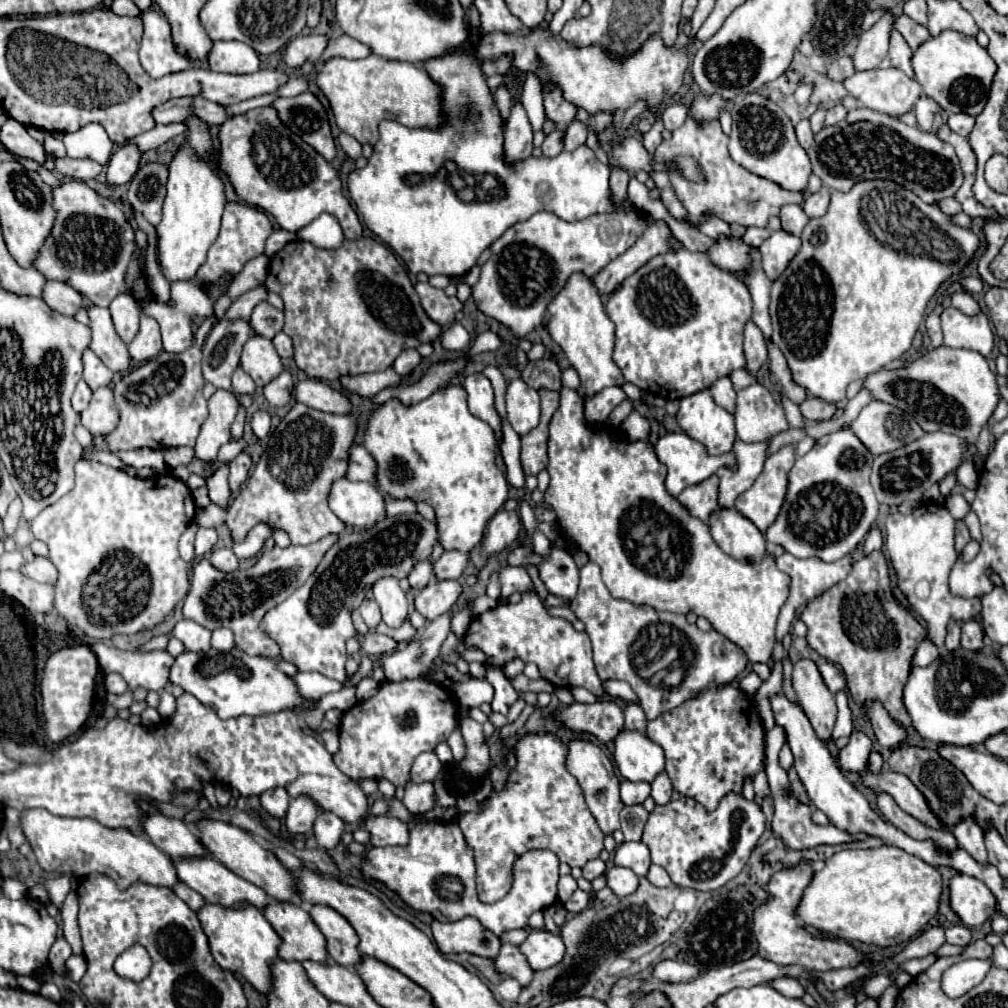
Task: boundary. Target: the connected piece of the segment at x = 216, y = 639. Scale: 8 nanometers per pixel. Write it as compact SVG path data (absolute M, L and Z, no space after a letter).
M226 627L212 631L212 647L218 651L230 651L234 647L234 635Z

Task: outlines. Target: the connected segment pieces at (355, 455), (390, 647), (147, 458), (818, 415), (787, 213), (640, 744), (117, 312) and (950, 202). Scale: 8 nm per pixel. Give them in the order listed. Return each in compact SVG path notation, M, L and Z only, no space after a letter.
M354 445L350 449L350 467L346 477L350 481L366 481L376 485L376 461L370 457L366 447Z
M368 631L366 635L358 633L360 635L360 647L366 655L382 655L382 653L392 653L396 649L396 641L388 635L378 635L374 631Z
M142 447L142 449L136 449L136 451L112 451L112 455L122 459L130 467L150 467L150 469L156 469L156 471L166 469L166 463L164 463L162 453L158 449Z
M810 397L806 399L802 405L800 405L800 411L806 419L812 419L812 421L826 421L830 419L834 413L836 413L836 405L834 403L826 403L822 399L816 399L816 397Z
M784 205L780 209L780 221L782 221L782 229L788 231L790 235L800 235L802 229L806 227L806 223L810 221L800 205Z
M622 729L614 739L614 761L628 781L648 781L664 771L664 751L646 733Z
M118 295L110 303L110 315L116 327L116 333L122 337L124 343L130 343L138 333L140 325L140 307L132 295Z
M952 197L940 199L940 201L936 201L934 205L936 205L940 211L944 211L946 215L956 215L956 213L960 213L960 203L958 203L956 199L952 199Z

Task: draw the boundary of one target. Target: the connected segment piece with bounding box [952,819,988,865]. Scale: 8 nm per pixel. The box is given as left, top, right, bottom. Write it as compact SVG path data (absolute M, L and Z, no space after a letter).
M966 819L966 821L958 823L952 833L958 839L958 845L968 855L972 855L982 865L988 863L988 853L986 853L986 847L984 847L984 831L976 825L974 819Z

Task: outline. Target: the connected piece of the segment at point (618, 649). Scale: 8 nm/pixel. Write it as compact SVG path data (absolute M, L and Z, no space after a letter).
M592 561L580 569L580 589L576 599L572 599L570 603L570 609L586 625L586 633L592 641L594 667L598 677L602 681L604 679L626 681L640 697L640 705L648 721L660 717L662 713L678 707L680 703L692 697L700 697L708 689L716 689L732 683L732 679L736 679L748 665L748 657L740 647L736 647L716 631L708 631L708 633L700 631L696 625L690 625L686 617L680 613L656 611L648 605L634 605L624 599L614 599L600 579L600 567Z

